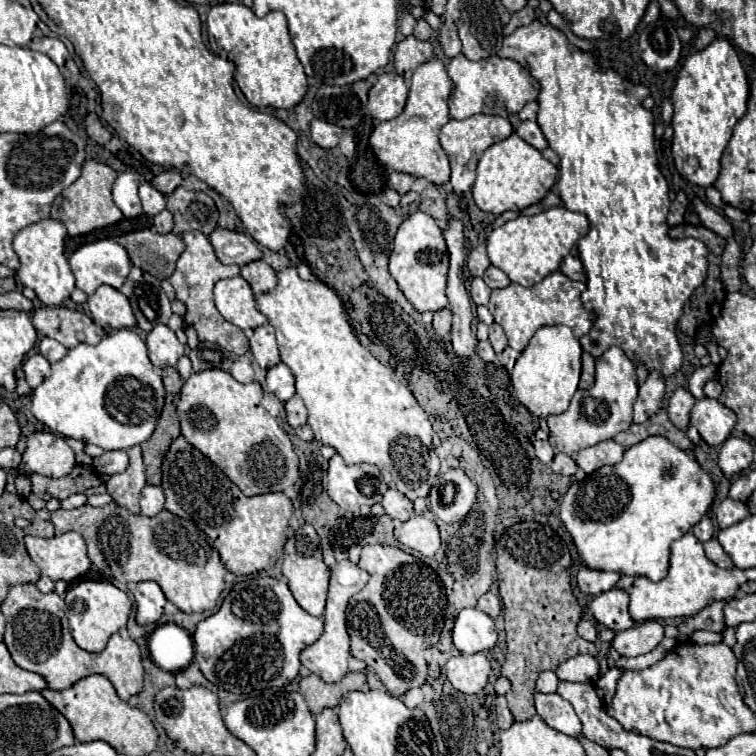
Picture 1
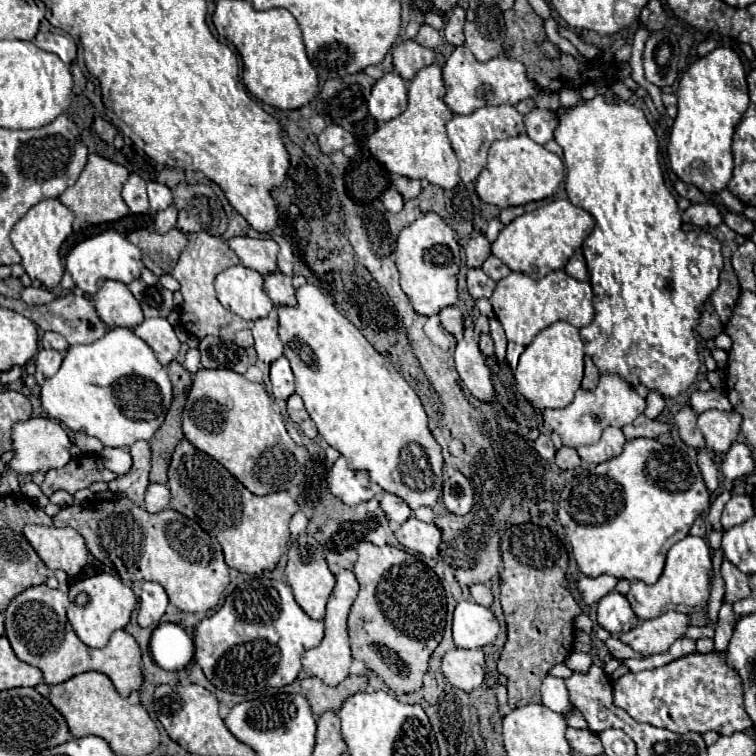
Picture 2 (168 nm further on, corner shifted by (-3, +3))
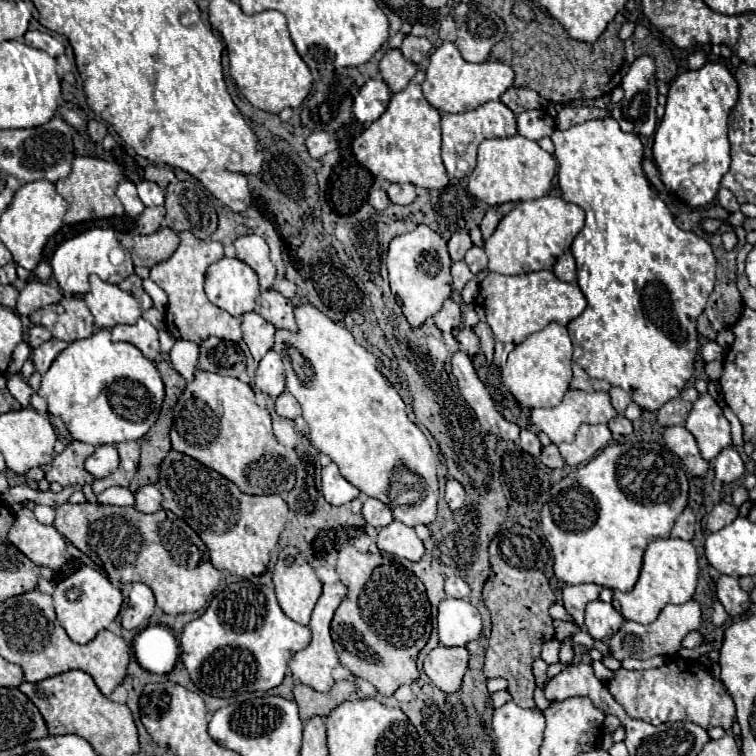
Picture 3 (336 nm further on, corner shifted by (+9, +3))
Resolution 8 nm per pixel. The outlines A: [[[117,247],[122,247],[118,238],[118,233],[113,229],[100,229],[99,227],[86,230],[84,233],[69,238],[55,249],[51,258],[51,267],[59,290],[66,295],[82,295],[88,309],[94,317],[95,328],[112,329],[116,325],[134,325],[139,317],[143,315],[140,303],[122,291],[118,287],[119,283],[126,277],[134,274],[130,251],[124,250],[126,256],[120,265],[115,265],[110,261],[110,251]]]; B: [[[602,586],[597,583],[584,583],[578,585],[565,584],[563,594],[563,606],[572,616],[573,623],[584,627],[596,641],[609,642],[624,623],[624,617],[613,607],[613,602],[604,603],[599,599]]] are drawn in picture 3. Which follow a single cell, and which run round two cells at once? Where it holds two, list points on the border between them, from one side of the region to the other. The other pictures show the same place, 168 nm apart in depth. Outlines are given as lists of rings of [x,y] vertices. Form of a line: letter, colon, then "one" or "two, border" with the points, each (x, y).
A: two, border (117, 285), (105, 282), (97, 275), (91, 275), (88, 278), (89, 288), (84, 295)
B: two, border (598, 599), (591, 600), (584, 607), (583, 626)

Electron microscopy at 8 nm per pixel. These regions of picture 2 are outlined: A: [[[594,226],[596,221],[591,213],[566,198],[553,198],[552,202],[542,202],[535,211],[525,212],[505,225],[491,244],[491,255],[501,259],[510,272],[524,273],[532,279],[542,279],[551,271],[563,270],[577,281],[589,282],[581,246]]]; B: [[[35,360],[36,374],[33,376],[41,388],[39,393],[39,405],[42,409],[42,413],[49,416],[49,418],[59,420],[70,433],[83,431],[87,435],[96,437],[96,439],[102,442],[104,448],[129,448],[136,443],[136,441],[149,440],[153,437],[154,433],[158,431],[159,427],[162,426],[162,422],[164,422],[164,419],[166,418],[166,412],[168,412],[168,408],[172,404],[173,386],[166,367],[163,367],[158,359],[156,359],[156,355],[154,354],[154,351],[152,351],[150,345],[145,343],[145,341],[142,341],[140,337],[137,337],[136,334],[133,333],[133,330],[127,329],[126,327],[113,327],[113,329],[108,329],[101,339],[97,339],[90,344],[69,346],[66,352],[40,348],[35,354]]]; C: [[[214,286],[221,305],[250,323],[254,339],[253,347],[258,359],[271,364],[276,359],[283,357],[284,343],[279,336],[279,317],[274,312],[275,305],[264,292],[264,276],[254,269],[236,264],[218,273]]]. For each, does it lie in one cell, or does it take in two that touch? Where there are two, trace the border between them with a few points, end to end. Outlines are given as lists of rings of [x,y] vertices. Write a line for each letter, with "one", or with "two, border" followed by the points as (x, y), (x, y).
A: two, border (580, 248), (578, 247), (571, 254), (563, 270)
B: two, border (65, 352), (59, 368), (41, 386)
C: two, border (274, 312), (262, 318), (256, 318), (250, 323)

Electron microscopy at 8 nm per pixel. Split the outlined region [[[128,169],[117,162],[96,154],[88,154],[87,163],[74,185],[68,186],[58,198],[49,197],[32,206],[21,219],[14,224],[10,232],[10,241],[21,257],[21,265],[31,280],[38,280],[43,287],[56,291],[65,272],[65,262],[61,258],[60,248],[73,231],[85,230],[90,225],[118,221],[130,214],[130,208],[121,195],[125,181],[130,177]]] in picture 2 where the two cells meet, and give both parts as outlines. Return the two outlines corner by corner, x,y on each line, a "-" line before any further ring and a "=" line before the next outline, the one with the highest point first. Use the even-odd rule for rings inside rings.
88,154
87,163
74,185
60,194
60,202
74,212
73,230
85,230
90,225
118,221
130,214
130,208
121,195
125,181
130,177
128,169
117,162
96,154
=
49,197
32,206
21,219
14,224
10,232
10,241
21,257
21,265
31,280
38,280
43,287
56,291
65,272
65,262
61,258
60,248
73,230
74,212
60,199

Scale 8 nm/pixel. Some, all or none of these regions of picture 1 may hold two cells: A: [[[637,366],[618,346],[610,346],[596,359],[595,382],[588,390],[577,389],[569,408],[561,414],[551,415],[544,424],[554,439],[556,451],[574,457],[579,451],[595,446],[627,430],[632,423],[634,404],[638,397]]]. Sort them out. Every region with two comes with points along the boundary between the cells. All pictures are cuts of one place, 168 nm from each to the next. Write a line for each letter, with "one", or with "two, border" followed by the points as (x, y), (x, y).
A: one

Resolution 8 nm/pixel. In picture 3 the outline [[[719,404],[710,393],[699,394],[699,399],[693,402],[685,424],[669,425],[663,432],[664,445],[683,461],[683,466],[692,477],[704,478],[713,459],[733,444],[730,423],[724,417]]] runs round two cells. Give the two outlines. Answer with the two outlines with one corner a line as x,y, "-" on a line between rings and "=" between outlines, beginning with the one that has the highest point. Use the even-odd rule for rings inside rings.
710,393
699,394
685,422
686,429
696,439
702,457
709,463
733,444
730,423
719,404
=
685,424
666,427
663,442
667,449
683,461
683,466
692,477
704,478
710,463
702,457
696,439

